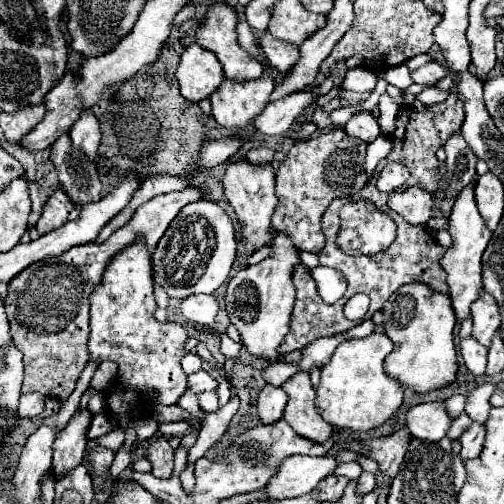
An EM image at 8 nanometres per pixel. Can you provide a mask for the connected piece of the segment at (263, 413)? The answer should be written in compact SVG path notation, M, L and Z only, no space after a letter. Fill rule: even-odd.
M266 385L258 399L256 399L256 407L258 407L258 417L264 425L272 425L276 421L282 419L284 415L284 405L286 405L288 395L274 385Z

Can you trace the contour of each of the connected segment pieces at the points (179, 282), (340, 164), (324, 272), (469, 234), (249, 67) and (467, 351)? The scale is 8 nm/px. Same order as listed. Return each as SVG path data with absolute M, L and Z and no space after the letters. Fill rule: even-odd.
M192 201L182 211L174 217L174 223L170 223L170 231L160 239L152 265L154 265L154 283L162 285L164 291L170 297L176 299L186 299L194 293L214 293L226 279L232 269L232 263L236 259L236 233L234 233L234 223L228 217L228 213L214 201Z
M342 127L298 141L276 171L278 205L272 215L272 227L290 233L294 245L300 251L322 251L326 239L320 229L320 219L326 207L336 197L354 195L368 181L364 171L366 147L368 143L348 137L348 133Z
M316 267L316 269L310 269L310 275L316 282L320 297L326 303L334 303L344 295L346 279L342 277L340 271L330 269L330 267Z
M468 185L462 189L462 193L458 195L456 203L454 203L454 211L450 215L450 235L452 235L452 245L446 249L444 257L440 259L442 269L446 271L446 283L450 287L450 299L452 299L452 307L456 311L456 319L462 321L470 315L470 305L478 299L480 295L480 287L482 287L482 253L490 241L488 229L482 221L482 215L476 209L476 199L474 199L474 185Z
M214 3L208 7L206 11L206 17L200 21L198 29L196 29L196 41L214 51L218 61L222 63L224 67L224 73L228 79L238 79L238 81L246 81L246 79L256 79L258 75L264 73L264 67L258 59L254 59L252 55L248 55L240 43L238 43L238 35L236 35L236 25L238 25L238 15L236 15L236 9L228 3Z
M472 335L466 337L460 343L460 351L462 351L462 359L466 363L466 367L474 373L474 375L484 375L486 373L486 347L480 345Z

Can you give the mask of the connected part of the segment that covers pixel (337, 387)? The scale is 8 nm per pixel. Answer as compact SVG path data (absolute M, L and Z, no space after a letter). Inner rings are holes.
M372 333L366 339L352 339L352 341L342 341L336 351L332 353L330 361L326 363L326 367L322 367L320 373L320 385L316 387L316 407L318 413L322 415L322 419L326 423L330 423L332 427L340 427L340 429L352 429L352 431L370 431L380 427L382 423L386 423L394 411L402 405L402 397L404 397L404 387L386 377L384 373L384 357L392 351L392 341L384 335L384 333Z

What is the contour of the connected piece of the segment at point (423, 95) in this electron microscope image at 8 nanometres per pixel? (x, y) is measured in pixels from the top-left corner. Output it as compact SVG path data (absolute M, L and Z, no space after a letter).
M426 87L426 89L422 89L422 91L416 95L416 99L422 101L422 103L426 103L426 105L434 105L434 103L446 99L448 93L450 93L450 91L440 91L440 89L436 89L436 87Z

